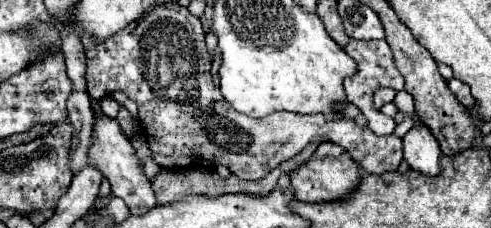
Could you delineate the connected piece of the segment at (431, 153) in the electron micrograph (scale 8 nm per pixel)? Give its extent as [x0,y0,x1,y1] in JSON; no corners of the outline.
[404,124,440,176]

